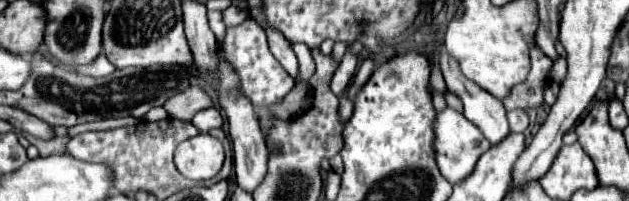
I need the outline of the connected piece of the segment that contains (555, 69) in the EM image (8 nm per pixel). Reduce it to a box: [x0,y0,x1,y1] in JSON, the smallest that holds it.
[550,56,567,84]

